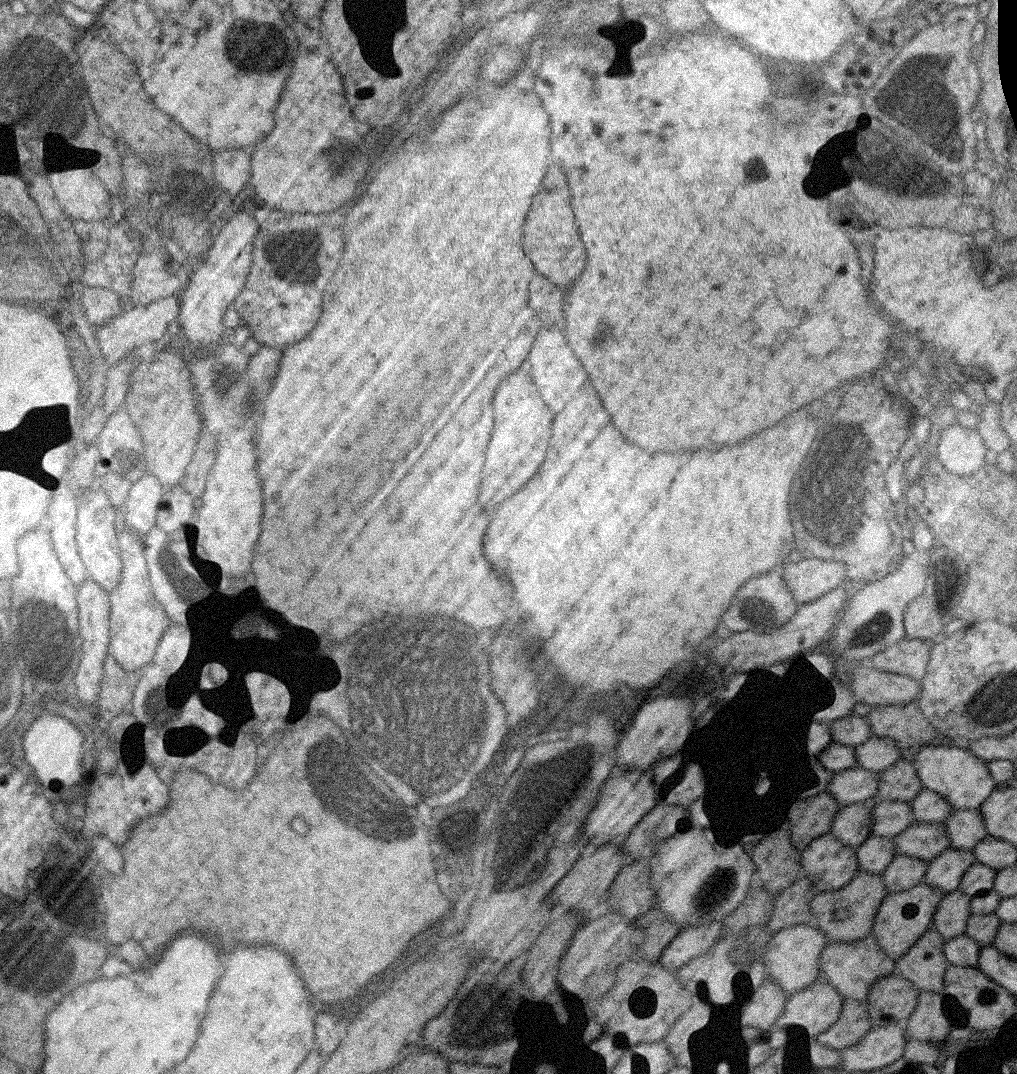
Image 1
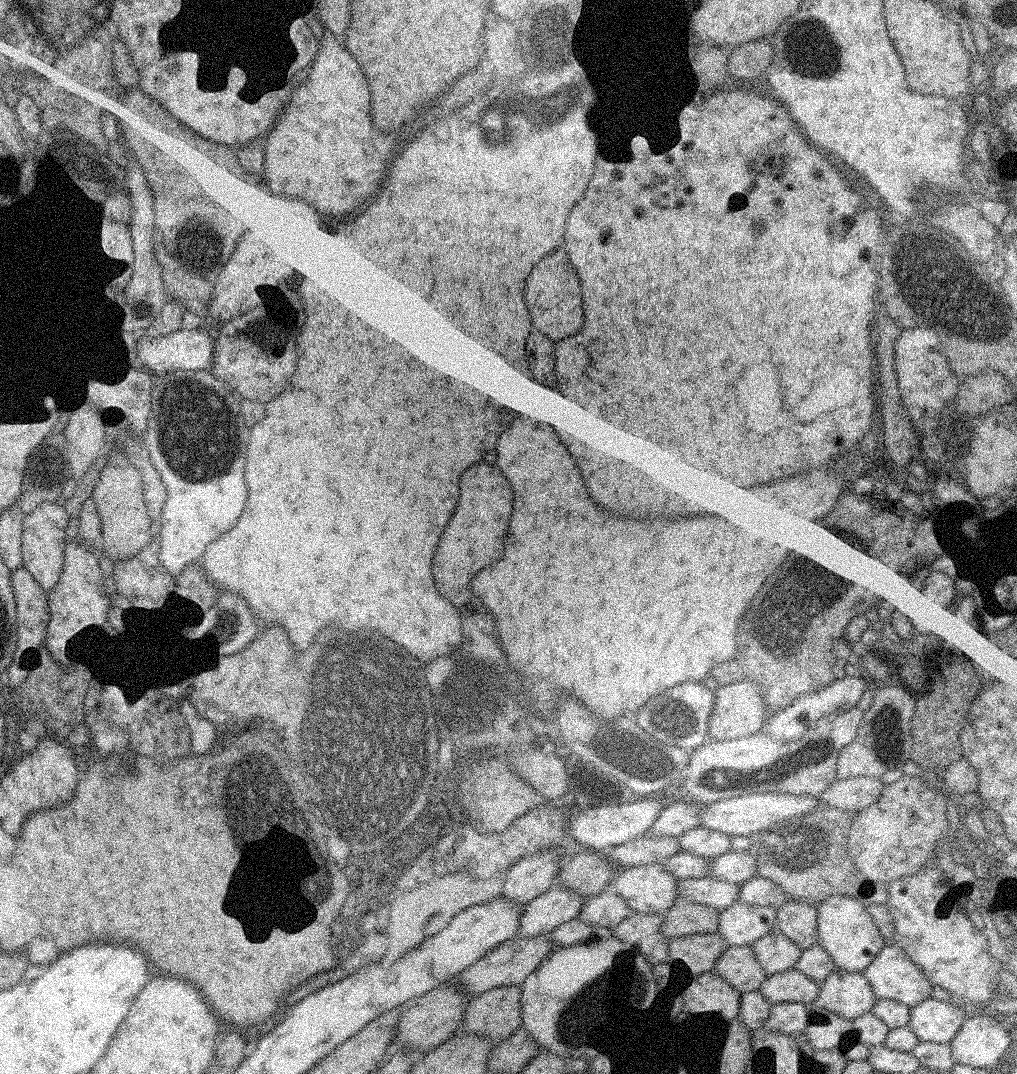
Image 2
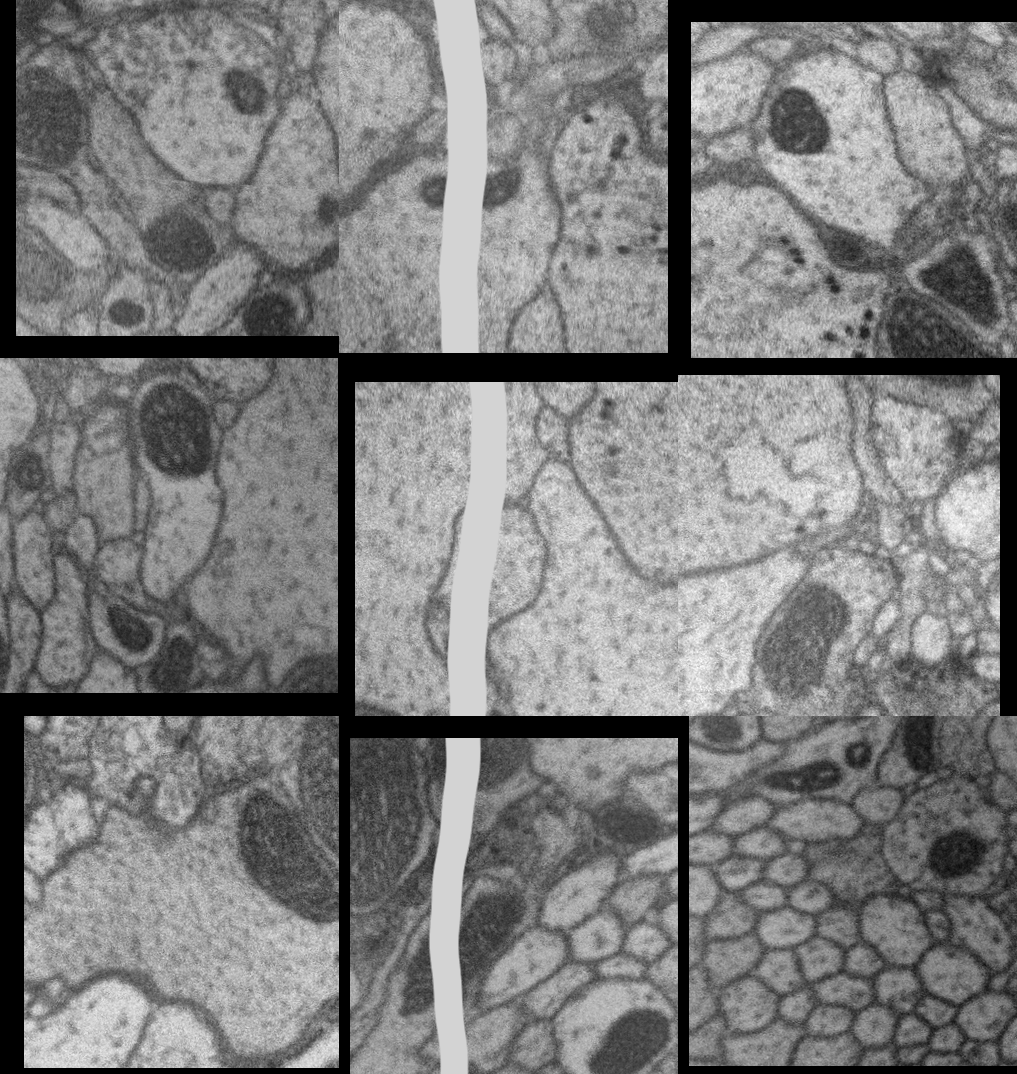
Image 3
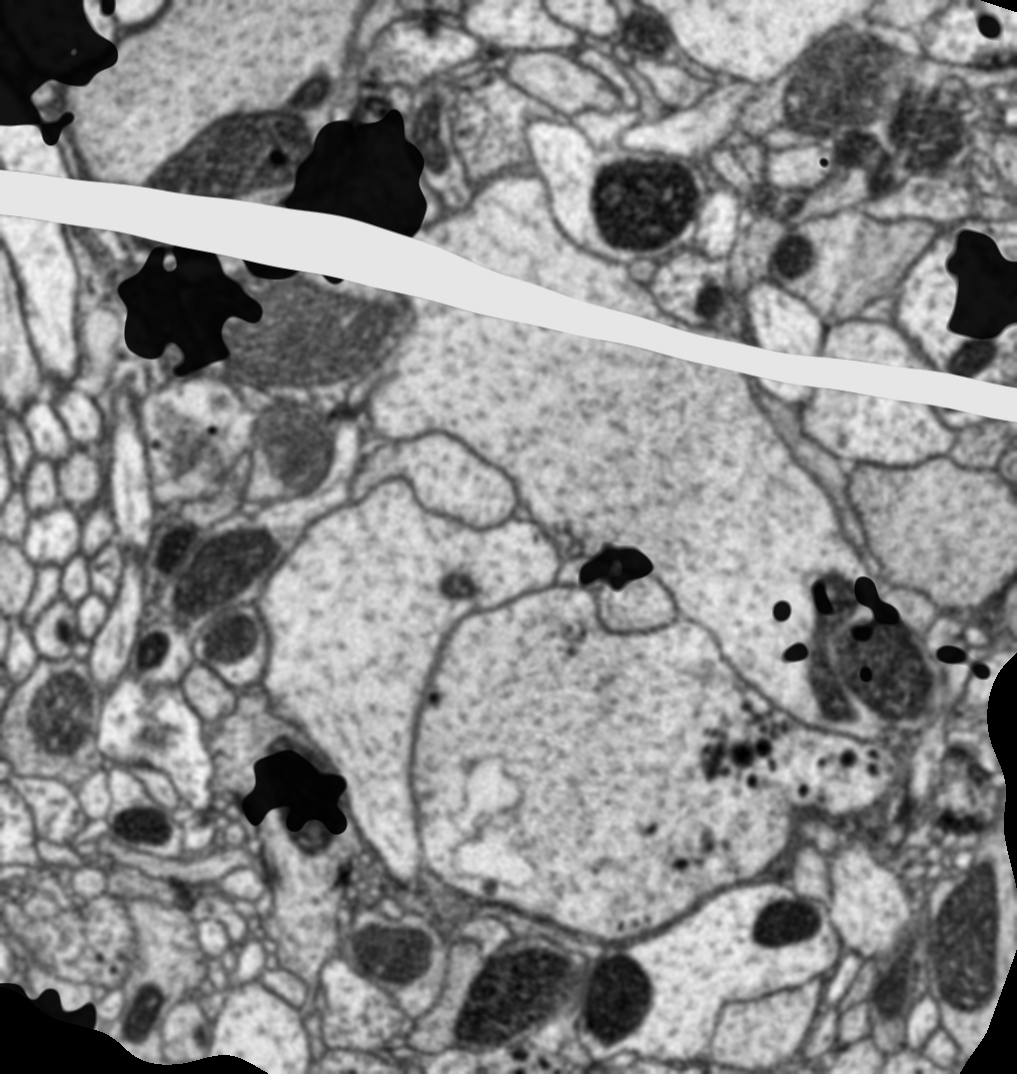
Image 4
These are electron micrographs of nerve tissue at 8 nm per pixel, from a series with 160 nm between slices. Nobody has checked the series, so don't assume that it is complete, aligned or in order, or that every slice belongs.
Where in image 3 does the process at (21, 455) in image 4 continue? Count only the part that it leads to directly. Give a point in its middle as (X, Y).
(621, 967)

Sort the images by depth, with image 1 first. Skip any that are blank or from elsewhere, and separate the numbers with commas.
1, 3, 2, 4

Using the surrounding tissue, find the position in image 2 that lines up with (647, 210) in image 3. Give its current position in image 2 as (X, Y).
(672, 167)

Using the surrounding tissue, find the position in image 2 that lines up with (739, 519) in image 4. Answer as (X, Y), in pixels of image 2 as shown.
(457, 212)

